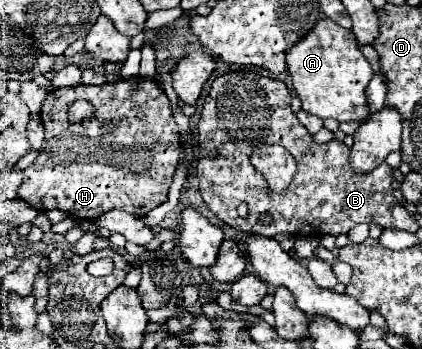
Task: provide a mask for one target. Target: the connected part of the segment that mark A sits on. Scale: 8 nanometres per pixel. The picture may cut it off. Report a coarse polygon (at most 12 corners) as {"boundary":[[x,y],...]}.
{"boundary":[[320,19],[286,53],[302,109],[366,121],[372,67]]}

